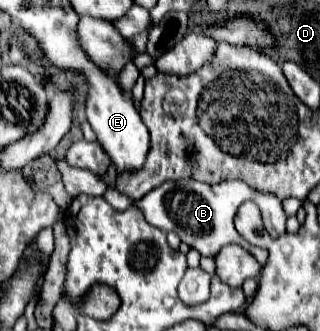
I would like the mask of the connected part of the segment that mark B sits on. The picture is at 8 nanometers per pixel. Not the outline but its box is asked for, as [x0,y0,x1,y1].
[136,178,286,266]

